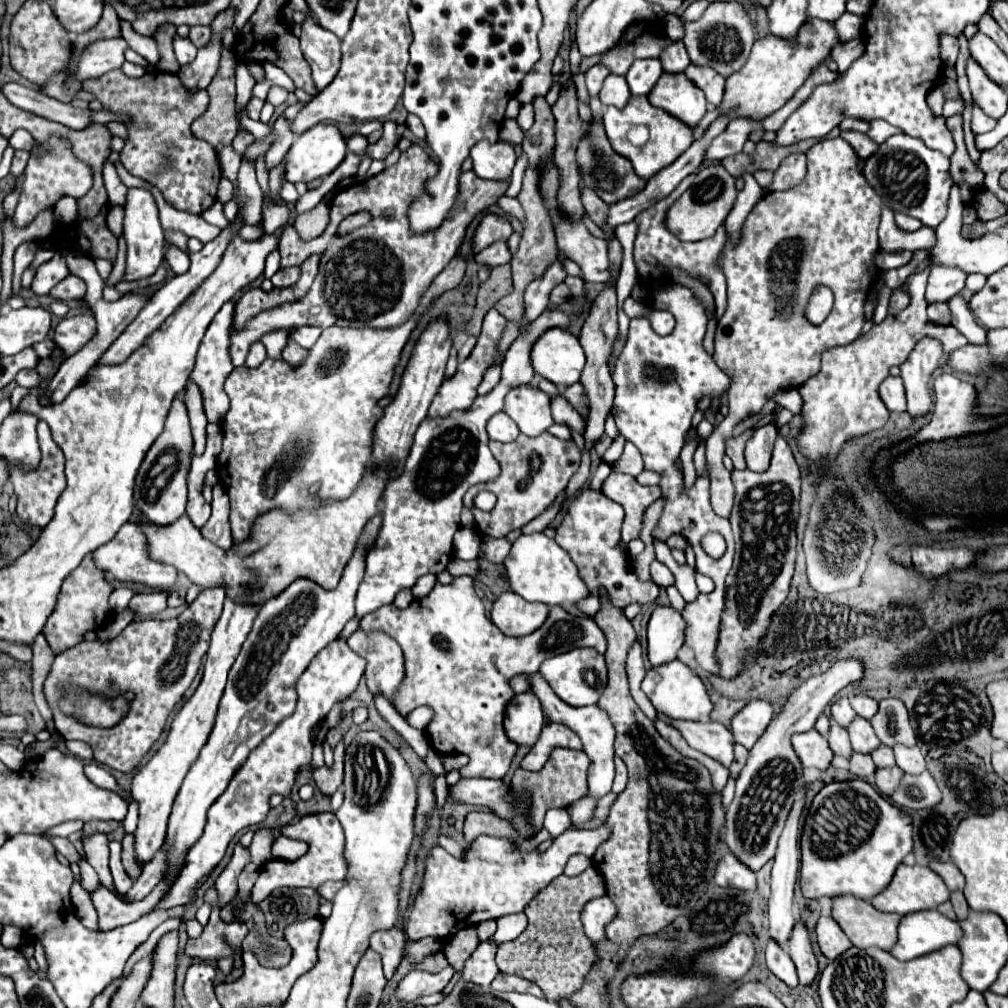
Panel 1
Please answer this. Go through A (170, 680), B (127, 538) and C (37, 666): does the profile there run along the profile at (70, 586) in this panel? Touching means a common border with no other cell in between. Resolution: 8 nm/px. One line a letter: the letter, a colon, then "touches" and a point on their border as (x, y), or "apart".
A: touches (69, 647)
B: touches (99, 569)
C: touches (48, 643)

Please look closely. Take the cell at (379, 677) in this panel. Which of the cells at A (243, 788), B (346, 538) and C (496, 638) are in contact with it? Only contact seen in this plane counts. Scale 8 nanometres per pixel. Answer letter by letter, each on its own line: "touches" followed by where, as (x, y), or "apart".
A: touches (358, 655)
B: apart
C: touches (400, 649)

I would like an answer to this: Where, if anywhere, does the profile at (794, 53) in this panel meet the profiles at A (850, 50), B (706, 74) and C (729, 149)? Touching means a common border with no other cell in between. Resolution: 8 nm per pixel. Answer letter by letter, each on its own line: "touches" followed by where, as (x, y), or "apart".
A: touches (832, 49)
B: touches (723, 92)
C: touches (748, 117)

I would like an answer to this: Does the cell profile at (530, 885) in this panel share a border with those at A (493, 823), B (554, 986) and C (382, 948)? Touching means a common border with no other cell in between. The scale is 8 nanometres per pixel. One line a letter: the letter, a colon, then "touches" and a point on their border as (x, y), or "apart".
A: touches (492, 836)
B: touches (540, 890)
C: touches (405, 933)

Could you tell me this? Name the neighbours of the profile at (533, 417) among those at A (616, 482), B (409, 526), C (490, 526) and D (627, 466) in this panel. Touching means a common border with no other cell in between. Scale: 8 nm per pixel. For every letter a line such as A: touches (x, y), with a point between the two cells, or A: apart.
A: apart
B: touches (511, 389)
C: touches (532, 436)
D: apart

